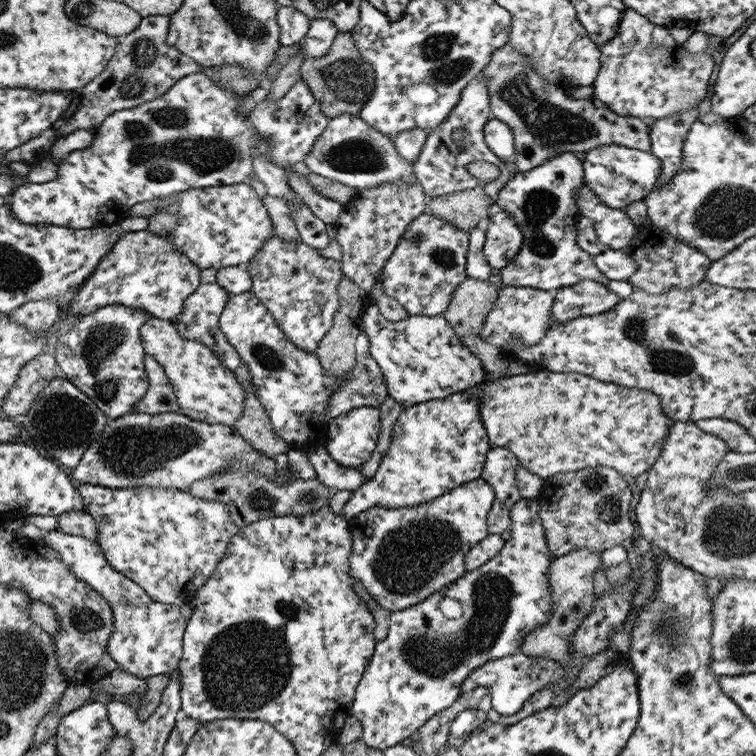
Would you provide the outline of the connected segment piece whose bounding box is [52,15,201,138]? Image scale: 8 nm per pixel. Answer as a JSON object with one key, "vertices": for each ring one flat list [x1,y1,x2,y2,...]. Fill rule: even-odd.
{"vertices":[[146,16,142,17,136,30,120,36,106,69,76,90,68,109,53,124,58,138,76,130,95,130,112,113,154,100,184,76,200,72,200,65,167,43,169,28,169,16]]}

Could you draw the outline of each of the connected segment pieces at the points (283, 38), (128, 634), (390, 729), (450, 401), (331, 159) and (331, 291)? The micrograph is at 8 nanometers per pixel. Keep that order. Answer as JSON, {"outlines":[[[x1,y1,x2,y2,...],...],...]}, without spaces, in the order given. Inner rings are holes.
{"outlines":[[[294,7,278,8,278,26,280,27,280,44,290,46,299,44,309,31,311,19]],[[56,528,43,532,44,542,54,548,68,566,68,570,92,590,100,592,112,608,114,628,108,639,108,654,118,664,119,669,140,679,166,674,178,670,183,655,183,638,187,620,174,604,162,604,154,600,144,589,130,580,124,573,116,571,108,564,100,545,82,536,74,536]],[[522,497,510,511,510,522,512,522,512,535,508,540,505,540,504,547,502,547,500,553,494,556,492,560,488,560,486,564,483,564,480,568,476,568,476,570,465,572,456,582,446,585,444,591,435,592,434,595,428,596,426,600,422,600,422,602,411,607,391,612,390,631,388,631,388,635,386,635,384,639,376,641,374,654,366,671,363,673,363,678,360,680,360,683,358,683,355,691,355,700,351,707,351,715,356,716,364,727,364,732,362,732,360,739,362,742,365,742,369,748,384,751,387,748,396,746,409,737,414,738,417,731,437,712,454,704,461,696,464,680,467,680,468,676,476,668,488,663,490,660,497,660,498,658,511,655,520,650,522,639,550,619,550,615,552,615,552,605,554,604,552,604,552,588,550,588,550,580,548,580,548,571,550,570,554,556,552,552,550,552,550,548,548,548,546,532,540,515,538,514,538,499],[443,597,452,598,452,600,456,600,456,602,460,604,462,614,460,614,458,619,448,619,448,617,442,614,440,602,442,602]],[[472,387,443,399,403,407,402,413,394,421,392,442,388,451,383,455,376,474,352,492,351,498,344,506,342,516,350,520,372,506,384,506,384,508,418,506,450,492,452,488,458,488,480,477,485,466,487,452,492,448,492,444,489,442,486,427,480,418,478,405,480,405,480,394]],[[340,114,329,119,322,134,306,153,301,165,305,170,316,173,324,179,332,180,363,193,380,184,393,182,395,185,416,182,414,163,404,160,398,152,394,140,376,128,368,126,359,115]],[[272,234,245,267,252,277,251,291,269,310,278,327,300,350,317,352,322,337,333,326,339,307,338,283,343,279,341,262,324,258,302,242,287,242]]]}

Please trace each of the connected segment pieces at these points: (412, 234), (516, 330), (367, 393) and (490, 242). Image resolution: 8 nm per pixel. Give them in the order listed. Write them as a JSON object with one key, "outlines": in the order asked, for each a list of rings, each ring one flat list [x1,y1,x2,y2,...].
{"outlines":[[[432,214,418,216,404,232,392,257,382,268,384,292,397,300,409,316,442,315,456,288,467,279,469,236,469,231,451,226]],[[522,286,503,287,498,292,498,298,489,312,480,336,490,342,492,346,505,348,514,346,514,338,520,340,526,346,540,344,540,340,546,336,546,330,553,326,551,310,557,291,540,290,536,288,524,288]],[[362,332,355,340,355,365,346,373,346,378,342,379,340,387,330,395,322,420,328,423,331,419,339,417,352,408,367,406,379,408,387,395,384,375,376,360,370,355,368,336]],[[503,211,485,221,484,237,484,257,492,268,500,270,507,267,518,255,524,240,514,218]]]}

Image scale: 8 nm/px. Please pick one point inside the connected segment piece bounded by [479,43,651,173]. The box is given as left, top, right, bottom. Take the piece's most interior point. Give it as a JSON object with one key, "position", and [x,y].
{"position":[544,120]}

